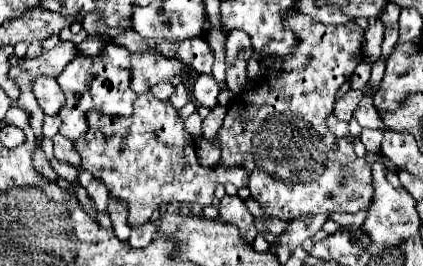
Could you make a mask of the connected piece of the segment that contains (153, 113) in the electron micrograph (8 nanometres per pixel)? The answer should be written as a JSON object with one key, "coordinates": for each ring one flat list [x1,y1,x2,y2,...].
{"coordinates":[[150,92,137,97,130,116,88,113,88,125,88,133,76,141,76,151,82,157,80,166,100,179,110,193,126,201,130,225,150,221,152,213,166,203,196,201,200,205,210,205,216,187,226,181,238,189,248,185,248,171,244,167,202,167,192,137,188,155,188,131,178,109,174,109,170,101,154,99]]}

